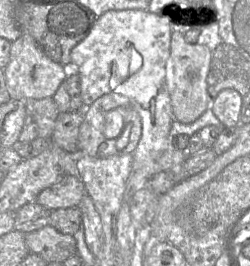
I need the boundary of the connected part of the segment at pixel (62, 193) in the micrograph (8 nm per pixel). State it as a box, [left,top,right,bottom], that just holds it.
[35,175,85,210]

